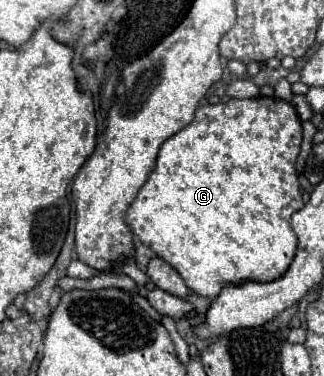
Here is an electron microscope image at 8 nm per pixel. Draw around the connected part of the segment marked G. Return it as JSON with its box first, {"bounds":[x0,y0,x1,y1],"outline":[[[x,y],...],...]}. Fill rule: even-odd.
{"bounds":[126,96,304,298],"outline":[[[258,96],[258,98],[250,98],[250,100],[228,100],[226,104],[218,102],[218,104],[206,104],[206,106],[198,106],[196,108],[196,118],[182,128],[180,132],[172,134],[158,152],[156,158],[156,166],[152,170],[152,174],[148,176],[146,184],[142,186],[142,190],[138,192],[136,200],[130,204],[130,208],[126,210],[126,224],[130,226],[130,230],[140,238],[142,244],[146,244],[152,252],[156,252],[156,256],[160,256],[162,260],[166,260],[186,282],[186,286],[200,294],[200,296],[208,296],[208,298],[216,298],[220,294],[220,288],[224,286],[224,282],[244,282],[244,280],[256,280],[256,282],[268,282],[268,280],[276,280],[278,276],[282,276],[294,254],[296,254],[296,234],[292,230],[290,224],[290,216],[300,210],[304,206],[302,202],[302,194],[300,194],[300,182],[298,182],[298,174],[296,174],[296,156],[300,154],[300,142],[302,142],[302,126],[300,126],[300,118],[294,110],[294,106],[286,100],[280,98],[270,98],[270,96]]]}

